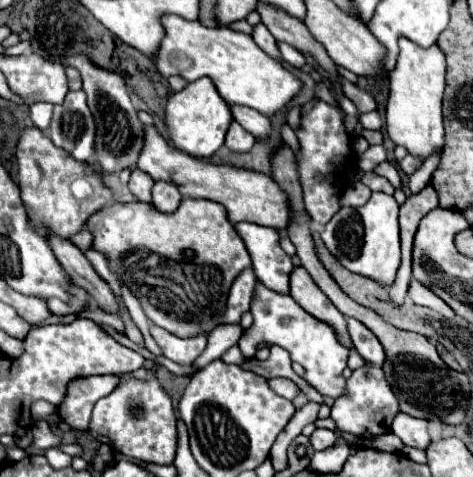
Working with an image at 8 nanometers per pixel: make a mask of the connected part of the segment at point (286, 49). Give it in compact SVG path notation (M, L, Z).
M278 43L280 51L282 51L282 57L286 63L290 63L292 67L304 67L304 57L300 51L296 51L294 47L290 47L288 43Z

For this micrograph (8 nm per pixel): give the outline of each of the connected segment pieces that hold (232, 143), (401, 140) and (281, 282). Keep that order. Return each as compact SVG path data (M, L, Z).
M232 121L228 133L226 133L226 143L224 143L230 151L236 151L236 153L246 153L252 149L254 145L254 137L252 133L248 133L240 123Z
M400 39L400 55L396 69L390 73L390 97L386 103L386 129L394 145L406 147L408 155L426 161L434 153L442 153L442 93L446 61L438 45L422 49L408 39Z
M236 223L236 231L246 243L260 283L280 295L288 295L294 263L292 257L286 255L280 247L280 233L276 229L254 223Z

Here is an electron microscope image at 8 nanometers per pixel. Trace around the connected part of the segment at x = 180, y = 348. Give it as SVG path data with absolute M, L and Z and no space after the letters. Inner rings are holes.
M152 325L150 333L152 333L154 341L160 345L160 349L164 351L164 357L168 357L168 359L172 359L176 363L182 363L182 365L192 363L206 349L206 343L208 343L206 333L200 333L196 337L180 339L180 337L164 331L158 325Z

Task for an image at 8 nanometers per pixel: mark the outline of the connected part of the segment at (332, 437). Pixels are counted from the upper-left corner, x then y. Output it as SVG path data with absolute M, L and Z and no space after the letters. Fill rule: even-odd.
M316 429L316 431L312 433L310 441L312 441L312 447L314 447L316 451L324 451L324 449L336 445L338 437L336 437L336 433L332 433L332 431L328 431L328 429Z

